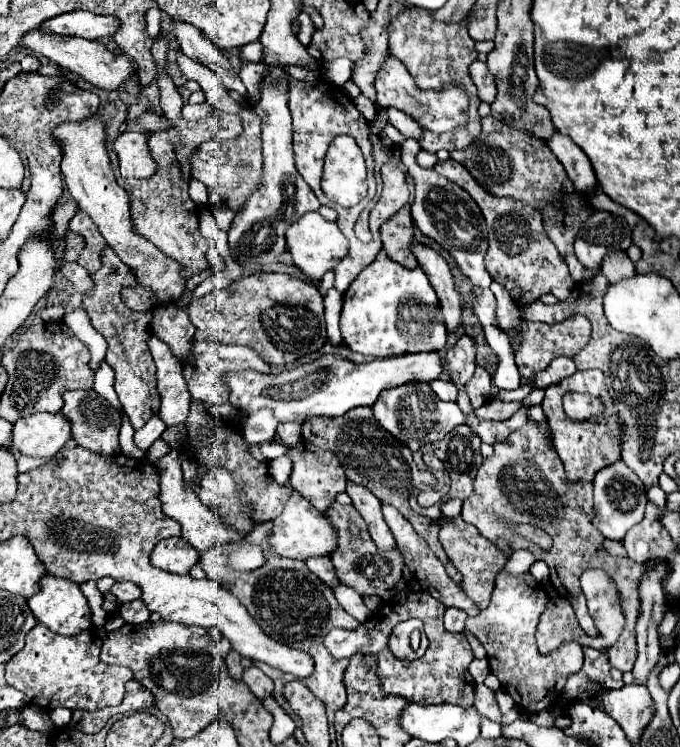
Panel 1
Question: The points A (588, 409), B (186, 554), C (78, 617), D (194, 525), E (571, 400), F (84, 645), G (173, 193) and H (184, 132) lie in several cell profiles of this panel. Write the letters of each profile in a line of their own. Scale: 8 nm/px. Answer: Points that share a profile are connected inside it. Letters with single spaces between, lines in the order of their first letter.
A E
B
C
D
F
G H

